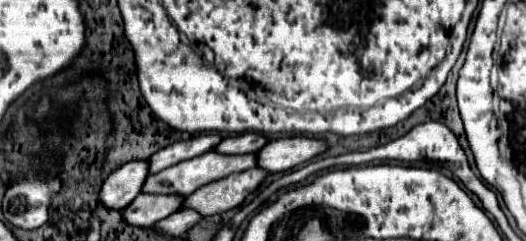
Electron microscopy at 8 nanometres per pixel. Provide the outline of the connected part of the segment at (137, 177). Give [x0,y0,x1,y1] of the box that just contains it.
[100,160,146,210]

